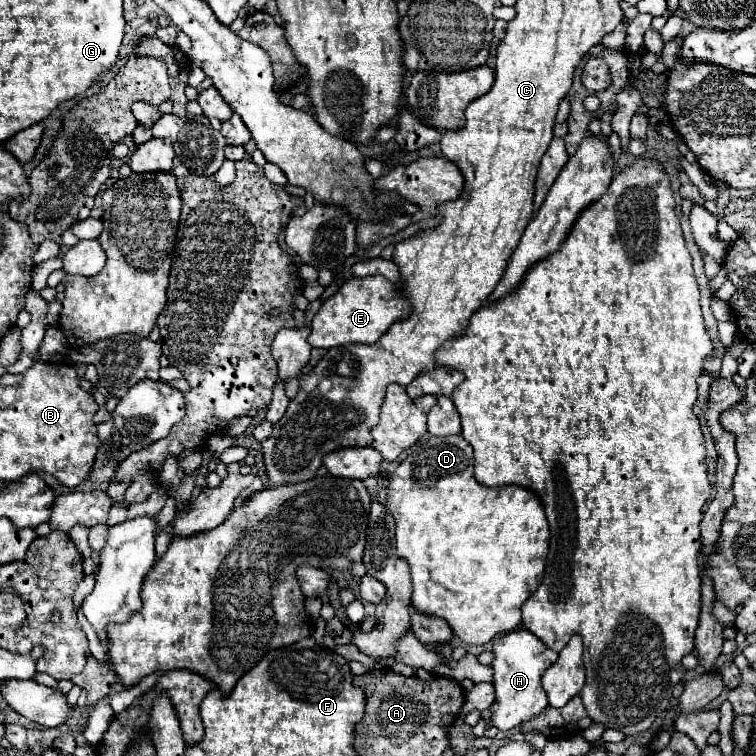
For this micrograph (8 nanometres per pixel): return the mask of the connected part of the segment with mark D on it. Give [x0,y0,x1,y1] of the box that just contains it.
[387,434,549,644]

